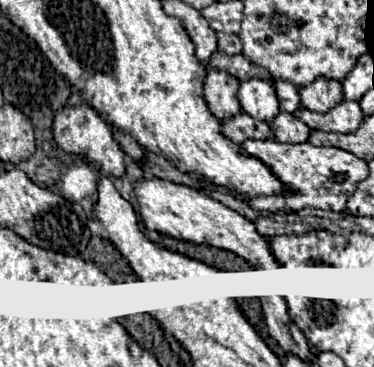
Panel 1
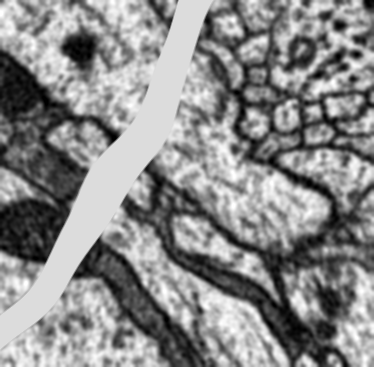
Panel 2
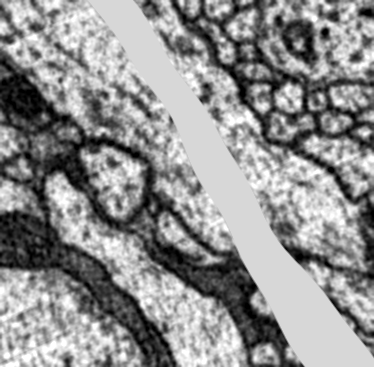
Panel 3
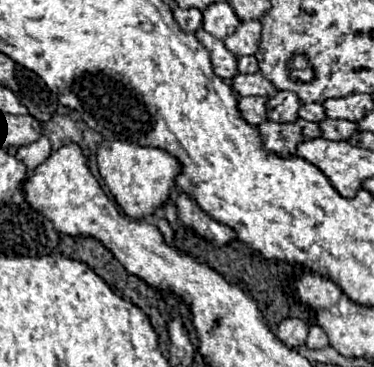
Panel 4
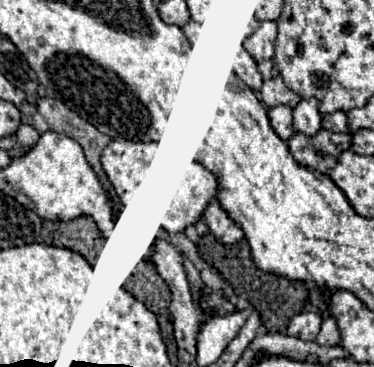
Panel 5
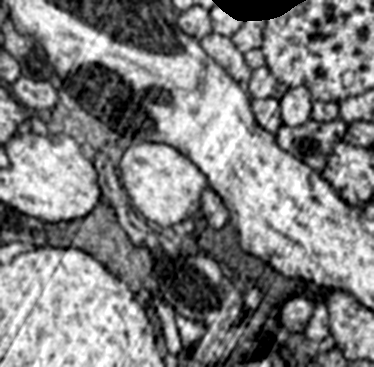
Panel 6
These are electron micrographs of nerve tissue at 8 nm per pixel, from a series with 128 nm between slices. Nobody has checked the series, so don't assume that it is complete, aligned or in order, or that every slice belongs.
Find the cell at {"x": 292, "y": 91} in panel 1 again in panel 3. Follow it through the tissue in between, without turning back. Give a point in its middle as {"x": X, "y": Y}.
{"x": 317, "y": 101}

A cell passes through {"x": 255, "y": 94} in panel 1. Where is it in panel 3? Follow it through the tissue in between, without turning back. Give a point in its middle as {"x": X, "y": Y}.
{"x": 289, "y": 98}

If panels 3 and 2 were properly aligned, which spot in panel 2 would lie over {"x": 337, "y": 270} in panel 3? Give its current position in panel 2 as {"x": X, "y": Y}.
{"x": 326, "y": 292}

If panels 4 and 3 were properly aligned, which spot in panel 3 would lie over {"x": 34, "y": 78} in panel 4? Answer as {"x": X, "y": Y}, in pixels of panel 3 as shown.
{"x": 25, "y": 83}

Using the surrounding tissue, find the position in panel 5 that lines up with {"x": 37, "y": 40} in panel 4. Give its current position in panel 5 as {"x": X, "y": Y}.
{"x": 21, "y": 18}

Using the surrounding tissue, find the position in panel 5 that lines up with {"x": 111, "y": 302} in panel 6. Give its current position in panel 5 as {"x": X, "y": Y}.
{"x": 121, "y": 307}

